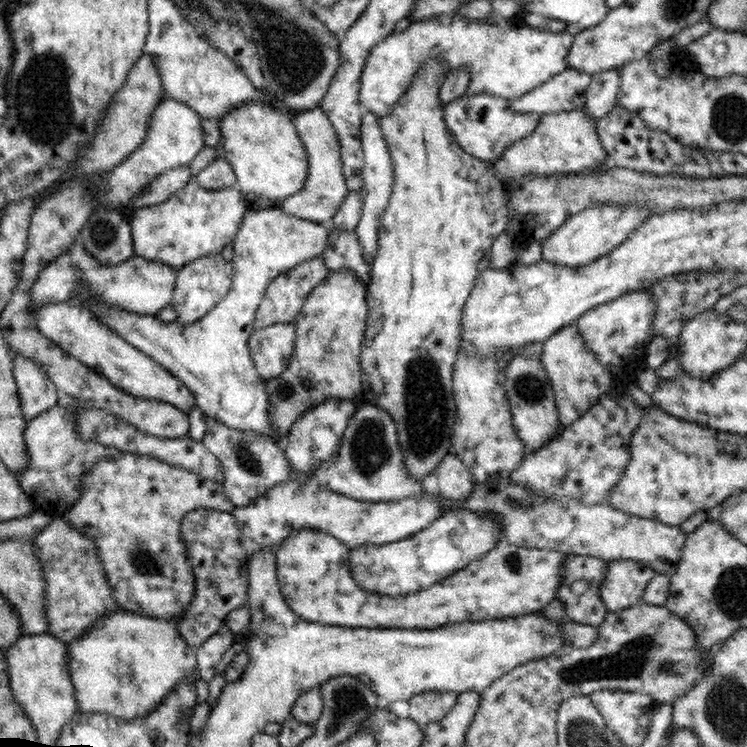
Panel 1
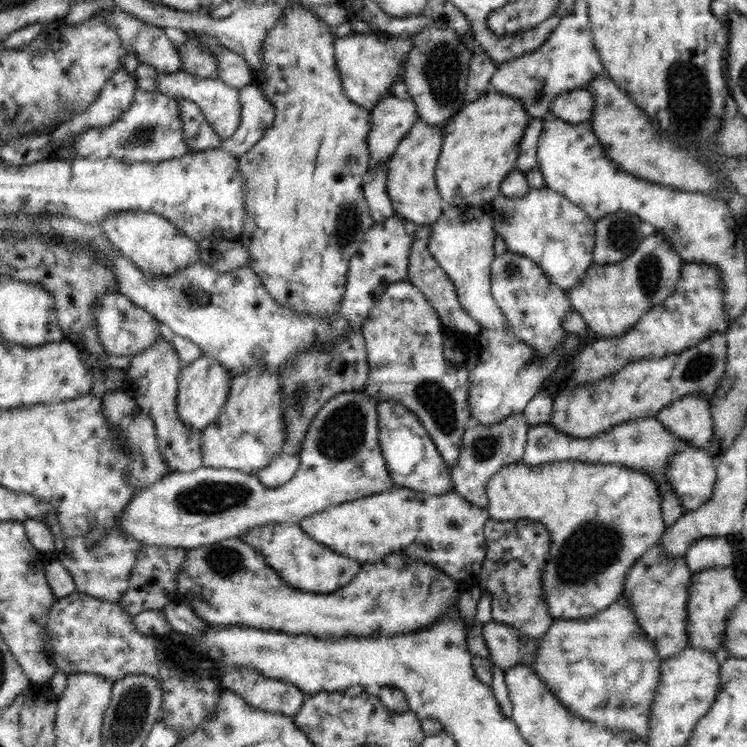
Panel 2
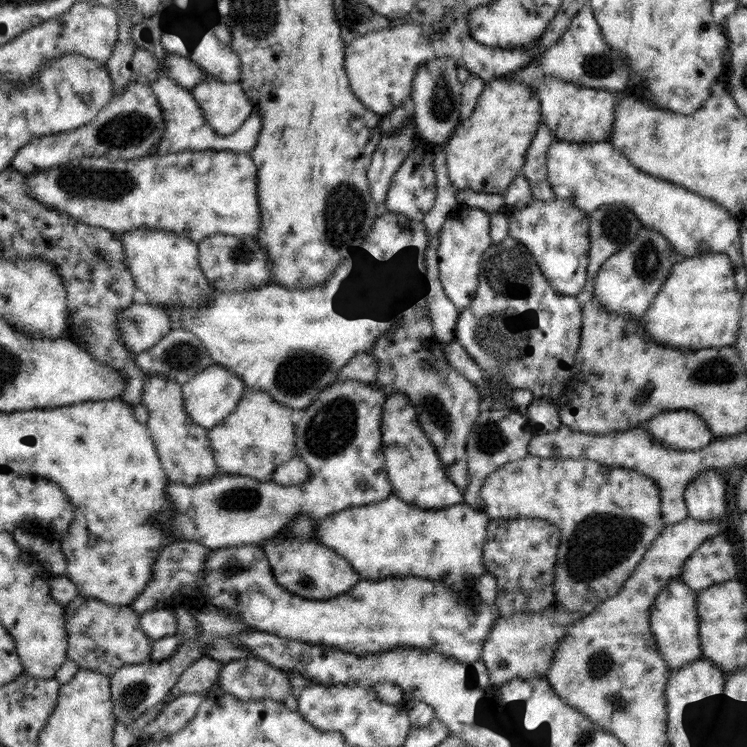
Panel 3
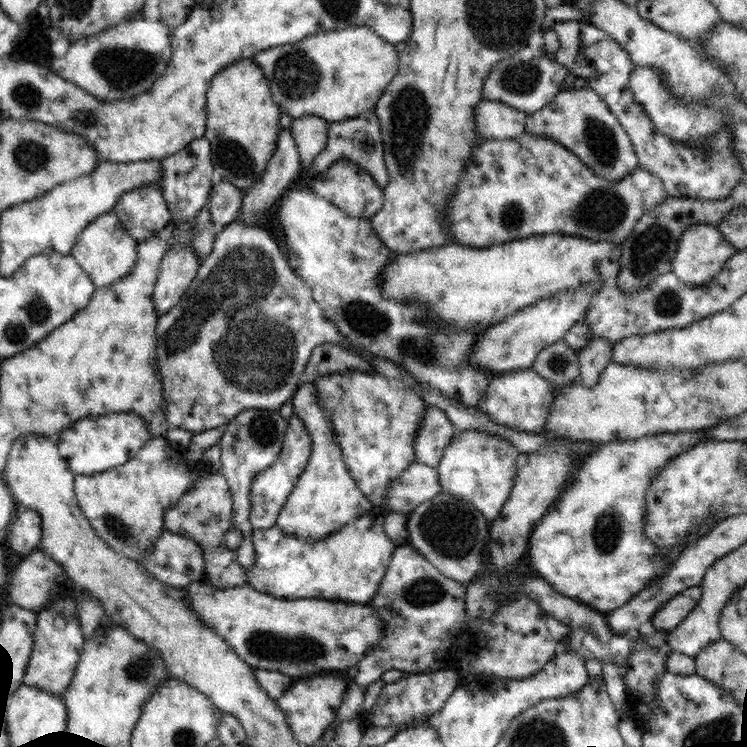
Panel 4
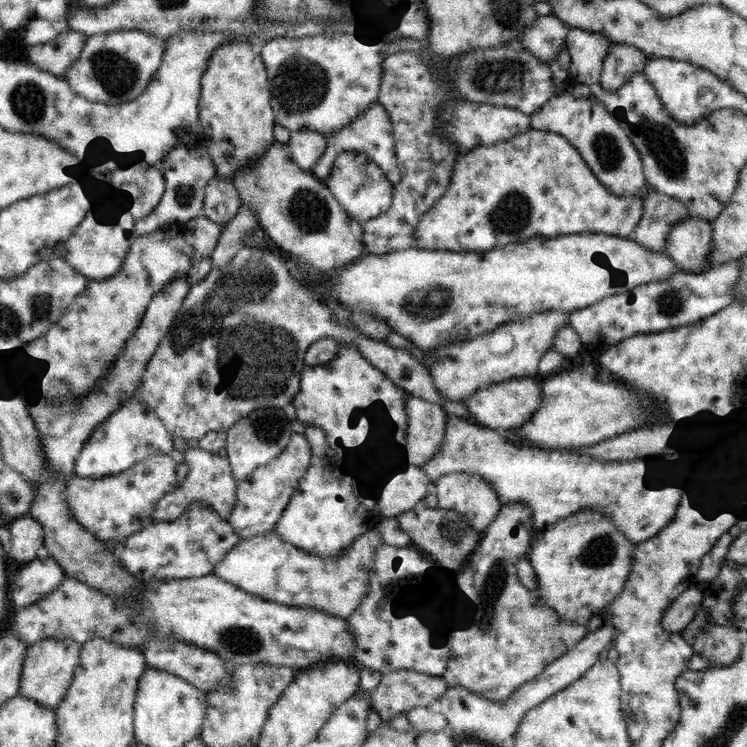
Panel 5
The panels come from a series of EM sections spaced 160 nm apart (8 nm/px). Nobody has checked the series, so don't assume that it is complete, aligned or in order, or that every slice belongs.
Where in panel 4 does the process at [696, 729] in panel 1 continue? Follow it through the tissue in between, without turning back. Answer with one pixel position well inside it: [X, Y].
[736, 625]

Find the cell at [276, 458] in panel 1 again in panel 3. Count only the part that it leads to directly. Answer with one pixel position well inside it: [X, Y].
[498, 437]

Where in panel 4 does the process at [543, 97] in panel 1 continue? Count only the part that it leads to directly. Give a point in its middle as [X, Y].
[495, 121]

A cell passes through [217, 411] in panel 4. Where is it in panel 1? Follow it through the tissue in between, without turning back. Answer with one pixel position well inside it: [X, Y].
[200, 284]

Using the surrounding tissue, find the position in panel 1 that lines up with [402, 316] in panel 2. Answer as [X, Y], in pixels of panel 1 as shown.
[324, 316]

